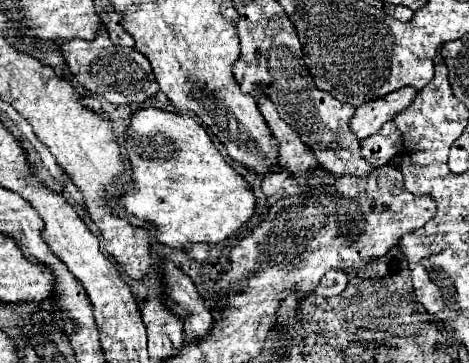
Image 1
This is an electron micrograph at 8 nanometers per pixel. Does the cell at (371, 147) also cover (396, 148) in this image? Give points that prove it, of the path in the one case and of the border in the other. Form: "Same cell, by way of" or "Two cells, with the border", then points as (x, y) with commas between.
Same cell, by way of (376, 140)

